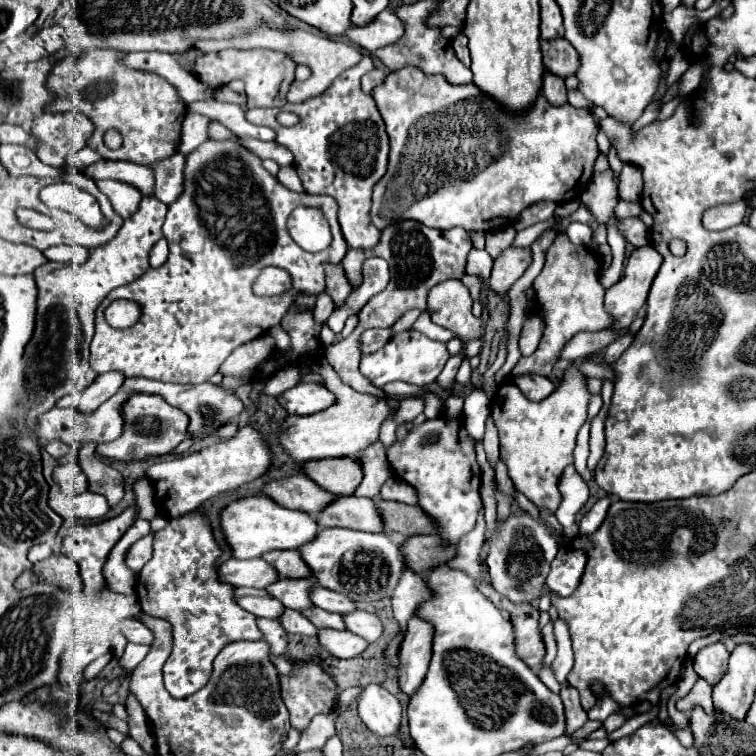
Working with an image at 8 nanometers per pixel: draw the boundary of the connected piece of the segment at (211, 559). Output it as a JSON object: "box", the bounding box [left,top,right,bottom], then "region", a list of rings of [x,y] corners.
{"box":[136,515,262,697],"region":[[[182,515],[178,519],[170,519],[168,525],[154,533],[154,545],[152,545],[152,559],[146,563],[146,567],[138,573],[138,585],[136,595],[142,605],[142,611],[160,617],[172,623],[172,637],[174,637],[174,649],[168,661],[164,663],[164,687],[170,691],[172,697],[188,697],[196,691],[200,691],[212,673],[212,661],[222,651],[226,643],[248,639],[258,641],[262,639],[262,633],[256,627],[254,615],[244,611],[234,601],[234,587],[220,583],[216,573],[216,559],[220,557],[220,549],[212,537],[212,531],[202,515]]]}

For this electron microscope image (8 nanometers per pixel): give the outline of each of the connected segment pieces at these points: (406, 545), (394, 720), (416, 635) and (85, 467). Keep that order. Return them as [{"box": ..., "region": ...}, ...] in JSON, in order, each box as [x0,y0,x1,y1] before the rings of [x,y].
[{"box":[400,535,456,575],"region":[[[412,535],[400,545],[404,567],[426,575],[430,567],[444,563],[456,555],[456,547],[446,547],[436,535]]]},{"box":[360,685,402,737],"region":[[[368,685],[360,693],[360,719],[370,731],[380,737],[392,737],[400,733],[402,723],[402,705],[400,701],[382,689],[380,685]]]},{"box":[398,617,432,697],"region":[[[412,617],[408,621],[406,635],[400,643],[400,667],[398,667],[398,687],[408,697],[424,681],[432,655],[432,625]]]},{"box":[78,443,124,507],"region":[[[86,443],[86,447],[78,449],[78,459],[82,471],[88,477],[88,489],[98,495],[104,495],[108,505],[114,507],[124,497],[122,475],[114,467],[104,465],[94,457],[94,443]]]}]

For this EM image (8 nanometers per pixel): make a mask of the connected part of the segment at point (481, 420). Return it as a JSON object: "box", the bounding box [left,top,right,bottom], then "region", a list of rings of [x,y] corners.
{"box":[464,389,490,441],"region":[[[474,389],[464,399],[464,427],[476,441],[484,439],[488,415],[490,415],[490,399],[484,395],[484,391]]]}

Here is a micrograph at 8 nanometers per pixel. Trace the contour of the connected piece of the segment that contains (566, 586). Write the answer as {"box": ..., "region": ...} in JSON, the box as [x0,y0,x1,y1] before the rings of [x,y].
{"box":[546,547,586,597],"region":[[[562,547],[552,561],[552,571],[546,579],[546,585],[562,597],[568,597],[580,583],[584,573],[586,555],[582,551],[574,551],[572,547]]]}

